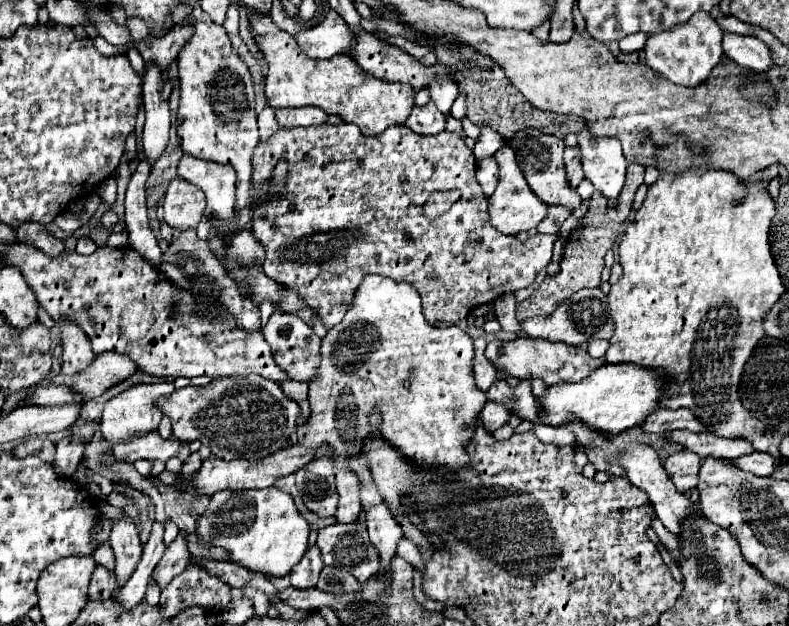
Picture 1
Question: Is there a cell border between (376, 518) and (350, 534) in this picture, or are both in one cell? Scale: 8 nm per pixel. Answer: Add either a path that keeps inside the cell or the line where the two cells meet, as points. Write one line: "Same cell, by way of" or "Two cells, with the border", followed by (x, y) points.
Two cells, with the border (362, 516), (365, 518), (368, 540), (375, 546), (379, 554), (380, 567), (377, 575)

